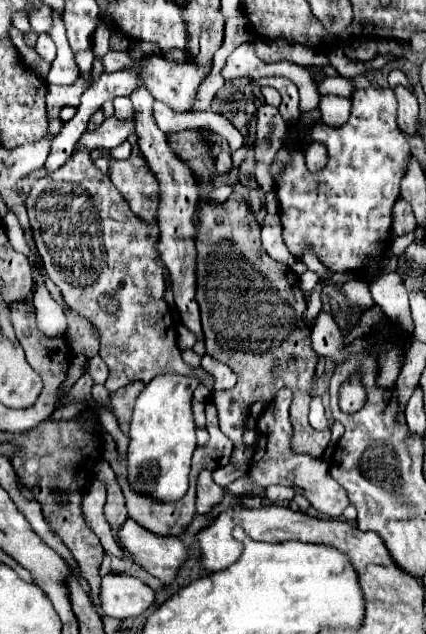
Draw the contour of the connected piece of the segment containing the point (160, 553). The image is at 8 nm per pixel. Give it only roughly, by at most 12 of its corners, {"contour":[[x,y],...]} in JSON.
{"contour":[[129,518],[117,540],[163,584],[187,556],[177,536],[157,536]]}

